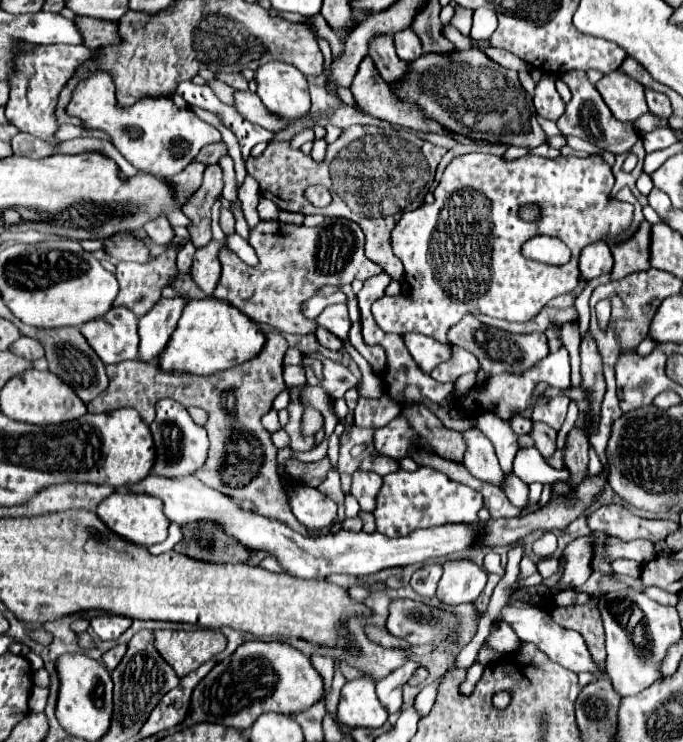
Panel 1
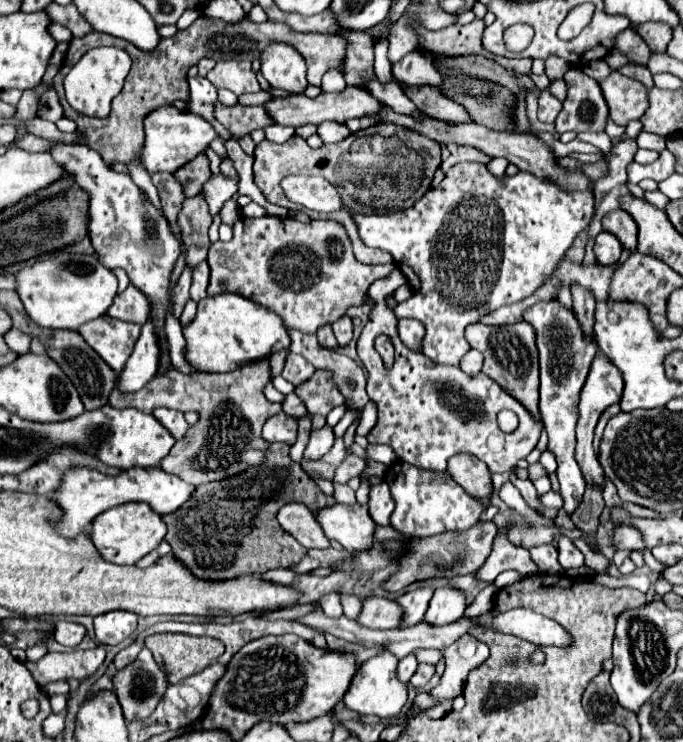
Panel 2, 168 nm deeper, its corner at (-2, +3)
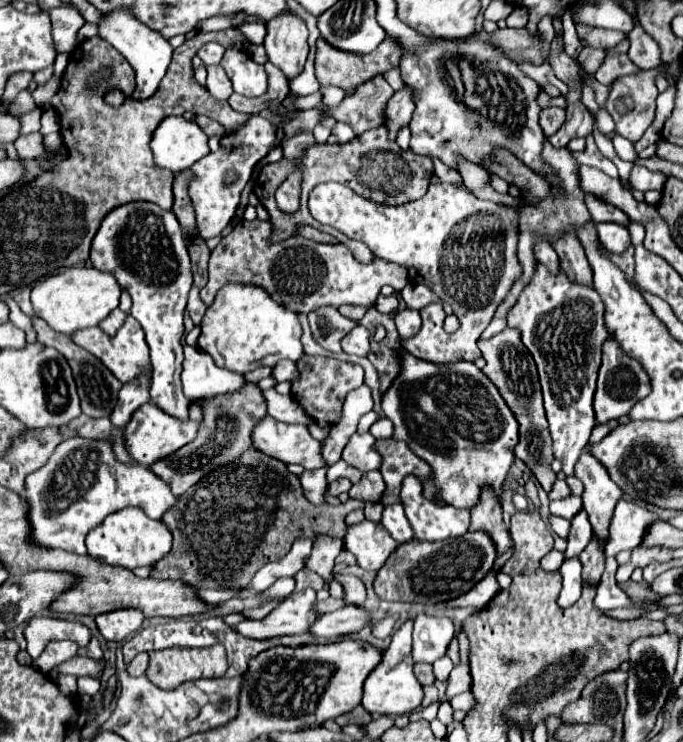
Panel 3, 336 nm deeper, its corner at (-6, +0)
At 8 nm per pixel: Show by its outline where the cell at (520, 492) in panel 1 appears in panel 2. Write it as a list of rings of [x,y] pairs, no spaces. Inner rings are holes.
[[[547,492],[547,494],[543,494],[543,496],[539,496],[539,502],[545,506],[545,508],[561,508],[563,506],[563,498],[559,496],[559,492]]]

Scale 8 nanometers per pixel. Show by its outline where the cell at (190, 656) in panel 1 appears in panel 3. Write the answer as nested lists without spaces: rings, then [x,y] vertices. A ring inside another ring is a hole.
[[[215,645],[215,647],[205,647],[205,649],[179,649],[173,647],[171,651],[153,651],[149,661],[149,669],[147,669],[147,679],[157,685],[159,689],[165,691],[173,691],[177,689],[181,683],[185,681],[193,681],[193,679],[217,679],[223,677],[227,673],[227,653],[223,645]]]

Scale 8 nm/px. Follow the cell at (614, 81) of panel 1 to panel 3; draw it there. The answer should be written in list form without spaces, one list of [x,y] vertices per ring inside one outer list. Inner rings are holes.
[[[665,65],[651,69],[651,71],[637,71],[627,77],[619,77],[609,91],[607,99],[607,111],[611,113],[615,121],[615,133],[629,139],[629,141],[639,141],[645,133],[645,129],[653,123],[655,119],[655,99],[657,99],[657,87],[653,83],[655,75],[665,73]],[[621,97],[631,97],[633,99],[633,109],[627,113],[619,113],[615,107],[615,101]]]

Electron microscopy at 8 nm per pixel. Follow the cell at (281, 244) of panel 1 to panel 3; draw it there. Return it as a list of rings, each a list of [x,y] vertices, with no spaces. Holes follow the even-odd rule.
[[[241,219],[233,231],[219,241],[219,245],[211,251],[209,281],[201,289],[205,305],[211,305],[217,291],[229,281],[259,285],[277,303],[283,303],[295,313],[309,313],[323,305],[341,307],[345,303],[373,307],[383,285],[391,285],[395,291],[401,291],[409,283],[407,269],[403,265],[383,261],[381,257],[373,257],[371,263],[363,265],[345,245],[323,245],[301,235],[287,239],[287,243],[271,245],[269,235],[271,225],[267,221]]]

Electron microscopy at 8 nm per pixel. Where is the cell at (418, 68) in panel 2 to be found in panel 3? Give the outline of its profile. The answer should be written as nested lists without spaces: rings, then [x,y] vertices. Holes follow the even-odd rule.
[[[407,87],[397,91],[389,99],[387,111],[385,111],[385,127],[389,131],[389,139],[391,141],[397,139],[399,129],[409,125],[413,111],[415,111],[415,103],[411,103],[411,91],[407,91]]]

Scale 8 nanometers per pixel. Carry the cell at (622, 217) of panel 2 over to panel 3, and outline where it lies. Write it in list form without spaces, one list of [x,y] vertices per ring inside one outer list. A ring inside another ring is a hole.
[[[585,195],[585,205],[587,205],[591,217],[595,219],[595,223],[613,221],[613,223],[629,225],[629,217],[627,217],[621,209],[617,209],[615,205],[605,203],[603,199],[599,199],[599,197],[595,197],[595,195]]]

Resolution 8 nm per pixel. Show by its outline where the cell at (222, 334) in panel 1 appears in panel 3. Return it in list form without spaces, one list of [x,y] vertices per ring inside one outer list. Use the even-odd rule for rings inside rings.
[[[227,283],[219,289],[211,307],[201,323],[199,347],[209,353],[219,367],[227,367],[231,371],[247,373],[263,365],[263,357],[277,355],[291,361],[297,361],[303,355],[301,343],[301,323],[297,313],[275,303],[263,287],[243,285],[243,283]]]

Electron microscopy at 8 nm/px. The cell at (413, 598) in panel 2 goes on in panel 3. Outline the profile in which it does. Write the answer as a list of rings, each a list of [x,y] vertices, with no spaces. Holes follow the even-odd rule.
[[[407,621],[401,625],[401,629],[393,635],[393,641],[389,649],[383,653],[383,661],[365,681],[363,691],[363,707],[369,713],[381,713],[381,715],[407,715],[415,709],[419,709],[423,701],[423,687],[417,683],[413,675],[413,657],[411,657],[411,631],[413,621]]]

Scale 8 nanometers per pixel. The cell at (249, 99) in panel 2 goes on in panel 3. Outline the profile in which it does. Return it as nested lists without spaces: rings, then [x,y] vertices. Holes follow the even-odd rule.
[[[313,93],[313,95],[307,95],[307,97],[297,97],[295,99],[295,107],[297,111],[303,111],[303,109],[313,109],[313,107],[319,107],[321,105],[321,99],[323,99],[323,93]]]

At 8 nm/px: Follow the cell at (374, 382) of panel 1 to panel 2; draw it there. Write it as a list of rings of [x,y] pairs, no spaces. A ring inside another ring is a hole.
[[[369,400],[363,408],[363,416],[361,416],[361,424],[357,428],[357,434],[367,436],[367,432],[375,426],[375,420],[377,420],[377,404],[373,400]]]

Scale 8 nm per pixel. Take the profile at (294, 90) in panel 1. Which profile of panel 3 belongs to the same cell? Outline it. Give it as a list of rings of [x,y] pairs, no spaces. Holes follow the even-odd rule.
[[[289,9],[267,21],[267,37],[263,43],[267,57],[287,75],[287,79],[293,79],[303,71],[309,55],[307,37],[309,31],[305,21]]]

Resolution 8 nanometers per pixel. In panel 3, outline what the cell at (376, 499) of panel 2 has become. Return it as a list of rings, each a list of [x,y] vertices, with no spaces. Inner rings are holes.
[[[389,505],[383,509],[383,519],[381,519],[381,525],[391,533],[393,539],[397,539],[397,543],[407,543],[415,537],[413,529],[411,529],[411,523],[407,521],[405,517],[405,511],[403,511],[403,505]]]

